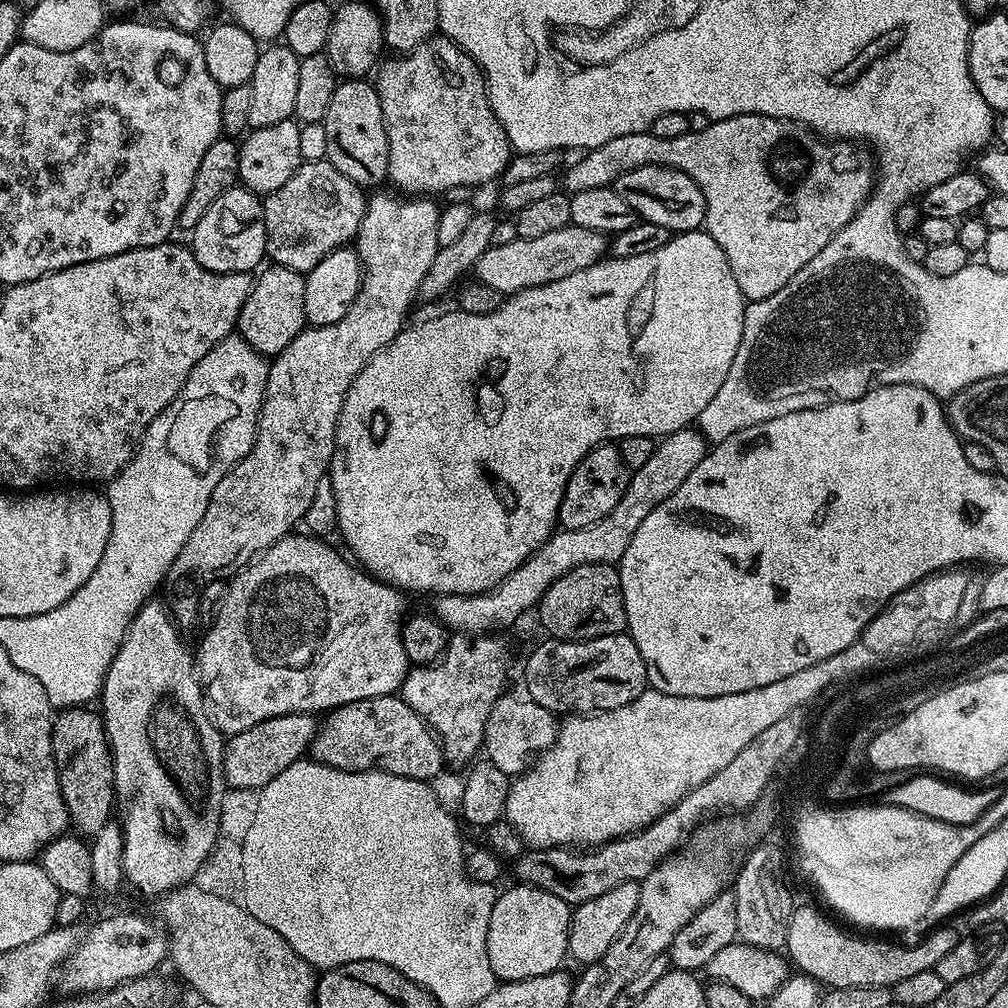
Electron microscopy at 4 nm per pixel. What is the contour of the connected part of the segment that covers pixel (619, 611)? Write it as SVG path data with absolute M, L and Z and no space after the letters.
M587 564L562 574L540 600L540 624L554 640L593 640L618 636L627 629L620 570L616 564Z

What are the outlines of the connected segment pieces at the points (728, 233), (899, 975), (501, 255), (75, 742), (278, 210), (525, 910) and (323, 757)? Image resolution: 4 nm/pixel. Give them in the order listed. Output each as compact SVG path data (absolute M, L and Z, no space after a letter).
M742 114L725 120L705 123L705 128L678 134L678 138L658 138L651 132L622 134L622 138L610 138L602 146L589 148L582 162L563 169L565 193L607 188L615 185L622 174L638 170L643 164L664 164L668 168L682 170L702 190L706 198L706 214L703 227L722 246L726 262L738 282L738 290L745 301L765 300L770 294L778 294L826 242L850 220L857 208L867 199L872 177L860 165L860 160L851 152L851 147L836 142L821 142L819 139L800 141L787 120L770 118L762 114Z
M797 903L792 909L790 926L788 927L786 956L795 967L796 964L800 967L797 969L803 975L809 976L811 980L815 980L829 989L842 987L886 987L891 989L892 985L907 977L913 977L914 974L919 974L922 971L933 971L944 955L950 954L950 950L954 950L954 946L962 938L961 933L956 933L952 928L944 927L948 926L933 928L927 934L921 936L916 944L905 944L903 942L891 944L888 940L867 940L864 936L855 936L854 933L839 928L830 917L823 916L814 905Z
M570 223L562 230L554 230L539 238L517 238L505 244L493 244L480 255L474 272L482 282L486 282L486 286L494 286L494 290L502 294L511 294L586 270L586 266L594 266L605 259L609 248L610 240L605 233Z
M75 706L71 708L66 708L55 713L52 722L52 753L56 759L56 773L58 774L58 782L60 783L60 789L62 790L62 798L66 802L68 807L69 817L81 828L79 831L81 833L88 832L87 834L95 834L104 823L109 821L110 816L108 814L111 812L112 808L114 810L114 781L112 779L112 747L108 745L108 732L104 728L104 718L99 711L88 712L92 710L85 710L83 707Z
M327 159L310 160L301 163L286 186L267 193L262 203L268 239L267 259L273 265L307 274L322 258L355 241L362 226L366 192Z
M517 883L516 888L501 891L490 910L490 924L486 930L486 954L490 970L497 981L525 980L557 971L568 956L568 927L572 921L572 908L562 898L554 898L546 890L531 888L528 884Z
M399 695L350 702L341 708L331 709L321 720L324 721L321 724L319 721L310 743L310 756L313 761L328 764L331 768L339 768L341 772L379 770L425 782L431 781L431 776L442 769L442 753L435 735L424 720L414 710L410 710L410 706L406 706L406 702L400 699Z

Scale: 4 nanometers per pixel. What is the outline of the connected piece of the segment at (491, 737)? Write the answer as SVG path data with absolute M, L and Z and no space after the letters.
M502 694L494 702L484 726L483 751L488 751L487 763L498 766L498 770L509 774L524 771L528 755L539 754L556 741L558 720L553 713L547 712L532 700Z

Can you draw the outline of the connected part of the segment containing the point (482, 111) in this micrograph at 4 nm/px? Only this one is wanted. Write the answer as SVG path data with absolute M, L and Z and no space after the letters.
M432 34L397 56L400 56L397 60L385 59L374 72L374 91L382 110L388 143L387 179L390 184L392 180L394 187L413 192L413 197L428 198L433 195L431 192L476 188L479 184L490 183L495 176L496 179L503 177L514 149L490 106L488 82L476 59L443 34Z

